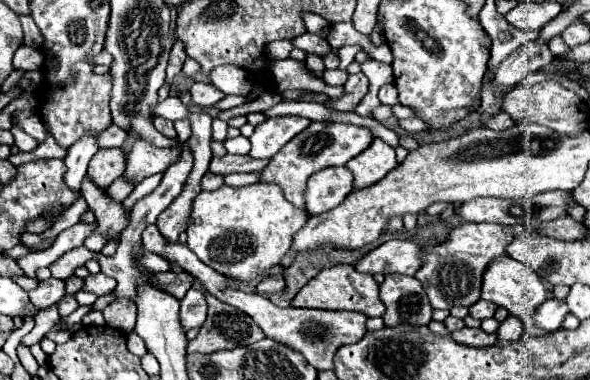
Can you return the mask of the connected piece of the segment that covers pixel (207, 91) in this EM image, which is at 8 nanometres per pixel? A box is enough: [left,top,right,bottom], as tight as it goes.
[189,81,225,107]

